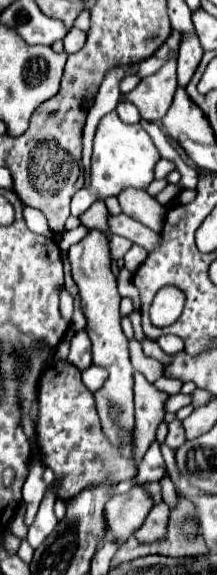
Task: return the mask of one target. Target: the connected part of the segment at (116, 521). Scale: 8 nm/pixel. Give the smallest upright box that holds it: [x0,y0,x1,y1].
[105,486,153,544]

